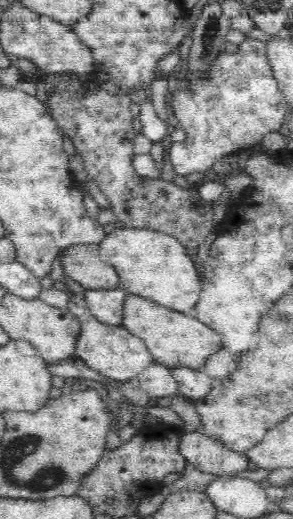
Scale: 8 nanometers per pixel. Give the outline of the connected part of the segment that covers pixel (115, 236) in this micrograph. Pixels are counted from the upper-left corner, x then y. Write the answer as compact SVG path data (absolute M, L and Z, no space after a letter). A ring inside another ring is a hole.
M122 227L107 234L103 241L98 243L98 251L105 263L113 266L118 273L120 280L117 288L126 291L128 295L133 294L153 300L159 305L181 313L192 313L195 304L199 301L202 290L202 281L199 280L196 269L199 263L193 262L186 247L172 235L152 229Z

